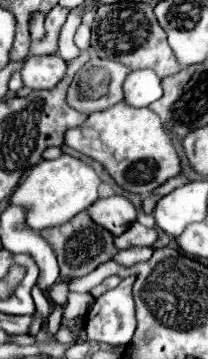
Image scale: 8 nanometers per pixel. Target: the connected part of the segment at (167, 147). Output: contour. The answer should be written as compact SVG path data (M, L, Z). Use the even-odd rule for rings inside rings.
M120 101L110 109L90 113L84 125L66 131L64 143L98 161L110 173L110 177L128 193L152 193L164 181L180 173L180 157L172 147L170 135L160 125L160 117L148 107L134 109Z

